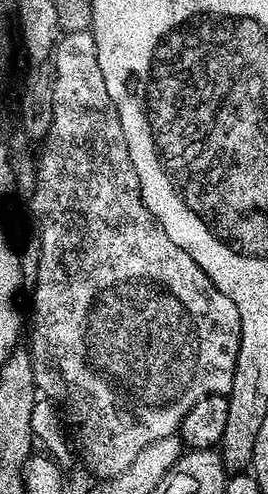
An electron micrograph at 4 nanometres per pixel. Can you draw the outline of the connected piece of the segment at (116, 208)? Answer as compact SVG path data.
M92 31L87 32L66 32L61 39L57 41L57 48L53 52L53 101L51 102L51 130L45 135L43 147L45 149L39 152L36 157L37 162L37 189L34 196L27 202L27 208L33 211L32 227L36 229L40 243L40 259L39 259L39 276L31 297L33 297L33 325L28 325L29 342L27 349L29 351L30 362L33 363L34 382L36 391L42 397L48 398L54 405L63 407L69 411L69 416L73 419L73 436L77 439L77 448L81 451L81 456L85 459L85 464L91 471L97 475L97 478L108 478L117 476L123 470L127 470L127 466L131 466L131 462L135 462L135 458L139 454L139 450L143 450L143 446L151 446L151 442L155 442L159 438L172 436L180 429L181 419L187 414L187 410L191 410L191 406L195 406L195 402L199 402L199 398L204 396L223 396L231 391L231 382L235 378L235 362L239 354L239 342L241 341L241 323L239 322L239 310L235 310L235 302L231 302L231 298L227 298L227 294L223 294L223 290L219 290L215 286L215 282L211 282L211 278L207 278L207 274L195 262L195 258L191 258L191 254L187 254L187 250L183 250L179 246L175 246L175 242L171 242L171 238L167 238L167 234L163 231L157 219L151 214L151 210L147 210L147 206L141 197L141 187L139 186L139 174L135 174L135 166L131 162L131 154L127 150L127 138L123 134L123 126L119 122L119 114L115 110L115 102L111 102L111 94L107 94L107 82L103 82L103 70L99 68L99 50L95 50L95 38Z

